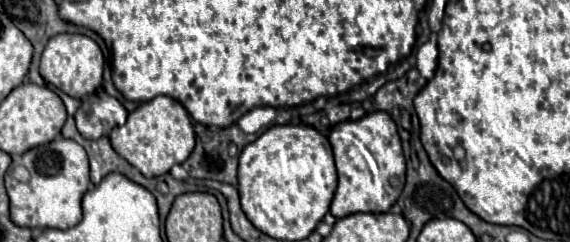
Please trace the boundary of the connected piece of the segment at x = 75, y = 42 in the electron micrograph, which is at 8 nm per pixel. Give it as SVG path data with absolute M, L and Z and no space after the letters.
M62 33L62 35L54 35L46 43L42 59L40 59L40 75L52 87L64 91L66 95L70 95L74 99L82 99L84 95L94 93L96 87L100 87L102 65L104 65L104 57L102 57L100 47L96 45L96 41L92 41L86 35Z

